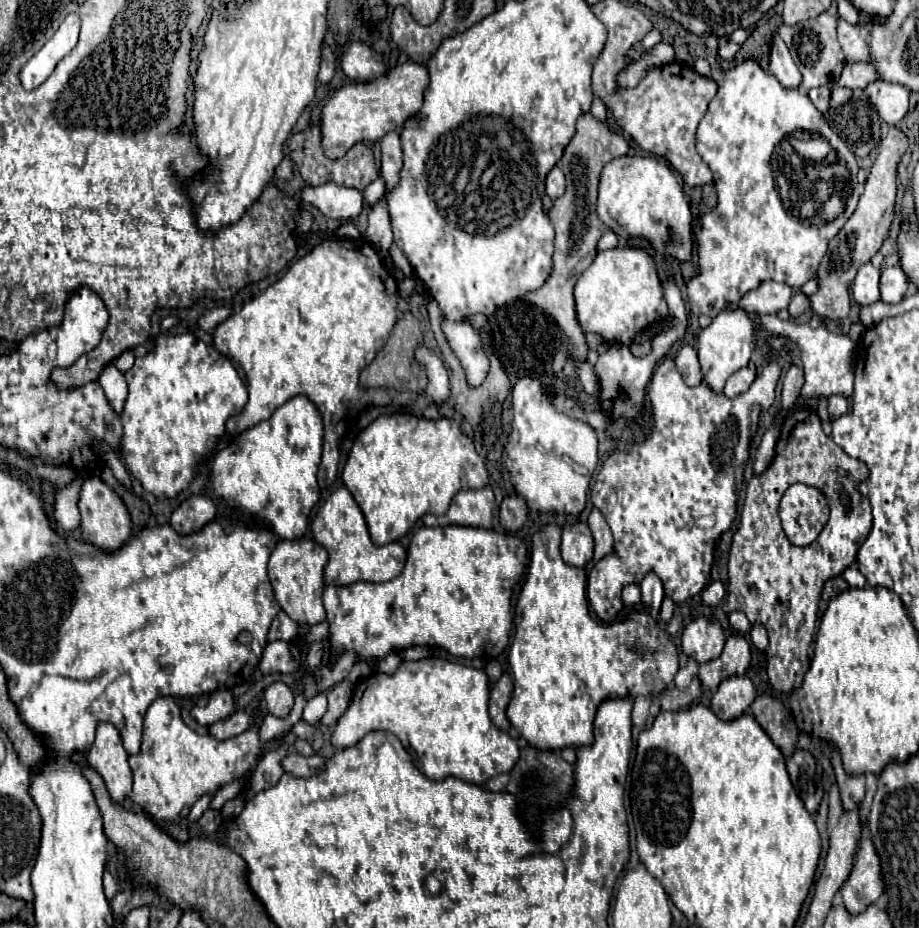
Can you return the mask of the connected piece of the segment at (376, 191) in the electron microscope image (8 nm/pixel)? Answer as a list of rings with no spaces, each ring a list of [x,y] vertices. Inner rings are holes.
[[[378,176],[378,178],[376,178],[374,182],[370,182],[370,184],[366,186],[366,190],[364,190],[364,200],[366,200],[366,204],[368,204],[370,208],[374,208],[374,206],[382,200],[384,192],[386,192],[386,182],[384,182],[382,176]]]

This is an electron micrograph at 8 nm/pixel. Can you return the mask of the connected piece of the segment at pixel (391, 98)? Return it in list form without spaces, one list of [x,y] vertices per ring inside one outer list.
[[[406,62],[374,80],[352,82],[338,88],[324,104],[320,116],[324,156],[330,160],[338,160],[358,142],[378,142],[384,134],[402,130],[402,124],[420,110],[426,86],[428,72],[424,64]]]

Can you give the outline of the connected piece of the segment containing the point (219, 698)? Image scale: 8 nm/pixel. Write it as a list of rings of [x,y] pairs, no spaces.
[[[216,690],[210,694],[210,702],[206,708],[192,708],[192,716],[198,720],[198,724],[206,724],[212,726],[220,720],[226,720],[228,716],[232,716],[236,712],[236,702],[230,690]]]

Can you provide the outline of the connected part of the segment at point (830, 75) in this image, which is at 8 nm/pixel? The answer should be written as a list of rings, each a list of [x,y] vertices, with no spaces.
[[[824,12],[814,20],[804,20],[794,26],[782,24],[778,34],[786,42],[790,54],[792,54],[792,60],[804,78],[802,80],[804,90],[814,88],[814,86],[828,86],[840,78],[842,66],[844,66],[844,54],[838,44],[838,38],[836,38],[836,18],[834,16]]]

